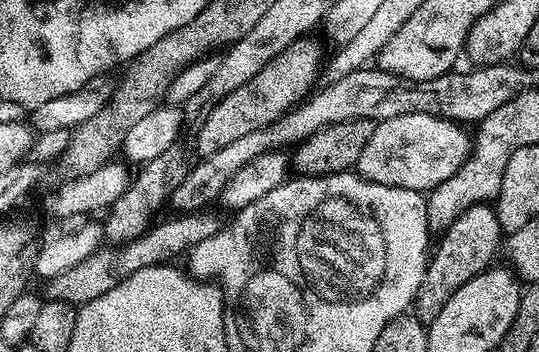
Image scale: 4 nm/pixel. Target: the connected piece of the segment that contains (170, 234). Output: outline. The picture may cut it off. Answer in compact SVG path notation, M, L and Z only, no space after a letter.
M184 212L176 216L180 218L168 218L165 222L157 221L150 225L147 233L132 242L117 245L115 248L108 244L101 246L93 254L86 256L82 264L74 264L74 268L66 268L66 272L47 279L47 297L53 302L69 302L70 305L79 308L90 300L98 300L98 296L110 292L110 288L122 284L126 276L142 268L171 263L180 253L181 257L185 252L202 244L202 240L210 240L215 236L218 221L216 222L214 215L208 213Z

